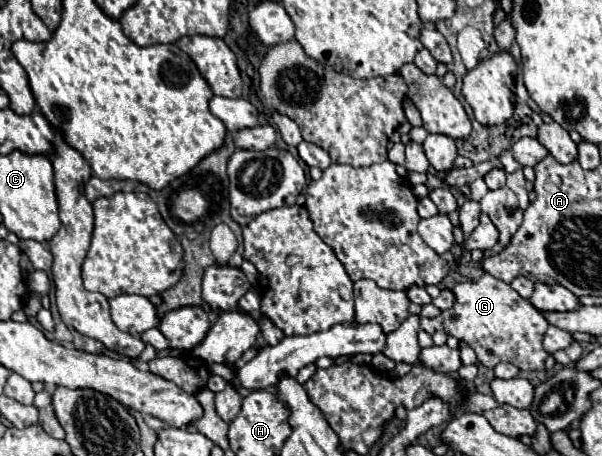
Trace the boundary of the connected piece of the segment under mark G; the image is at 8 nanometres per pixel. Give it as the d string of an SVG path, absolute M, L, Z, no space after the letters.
M484 274L478 282L462 282L454 286L456 294L456 304L450 310L444 310L440 316L435 318L420 317L420 327L430 335L436 331L443 330L446 334L452 334L454 338L466 342L470 348L474 348L478 362L482 362L486 368L494 368L500 362L510 362L518 366L520 370L542 370L544 360L548 358L548 352L542 346L542 338L548 330L548 320L540 310L532 306L530 300L524 300L510 284Z

